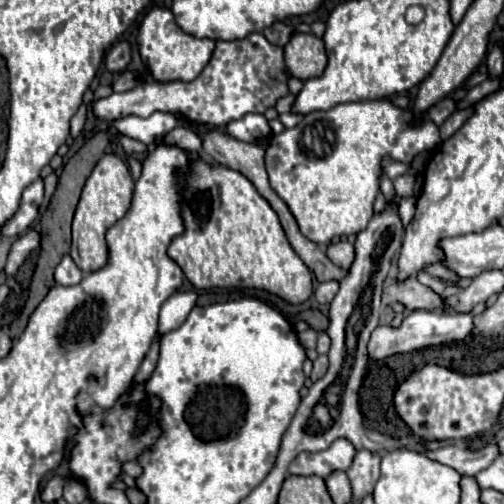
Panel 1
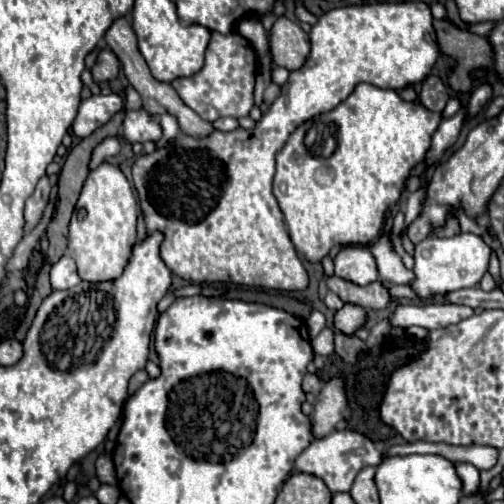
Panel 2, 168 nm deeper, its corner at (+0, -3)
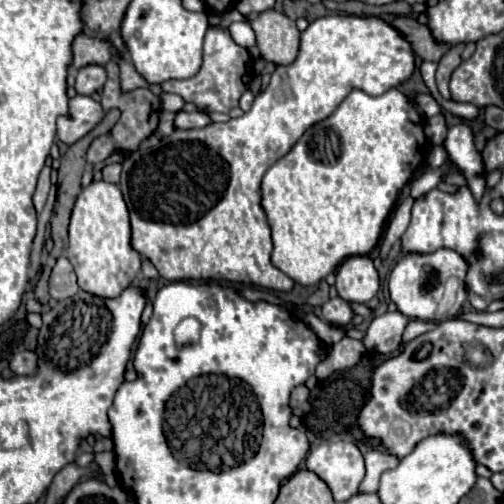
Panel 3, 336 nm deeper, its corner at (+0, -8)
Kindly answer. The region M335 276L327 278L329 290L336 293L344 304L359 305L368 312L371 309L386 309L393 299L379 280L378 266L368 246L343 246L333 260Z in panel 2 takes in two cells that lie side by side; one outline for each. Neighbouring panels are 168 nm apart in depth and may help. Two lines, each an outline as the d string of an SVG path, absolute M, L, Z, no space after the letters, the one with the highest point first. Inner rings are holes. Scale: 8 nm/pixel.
M343 246L333 260L335 277L365 286L379 280L378 266L368 246Z
M330 276L327 278L329 290L336 293L344 304L359 305L368 312L371 309L386 309L388 303L393 299L389 291L382 285L381 280L376 280L370 285L355 285L350 281L345 281L341 277Z

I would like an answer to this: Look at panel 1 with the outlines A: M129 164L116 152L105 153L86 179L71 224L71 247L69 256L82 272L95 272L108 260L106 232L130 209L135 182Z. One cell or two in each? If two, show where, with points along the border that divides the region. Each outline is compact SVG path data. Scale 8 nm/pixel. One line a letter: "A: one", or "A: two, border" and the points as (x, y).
A: one

